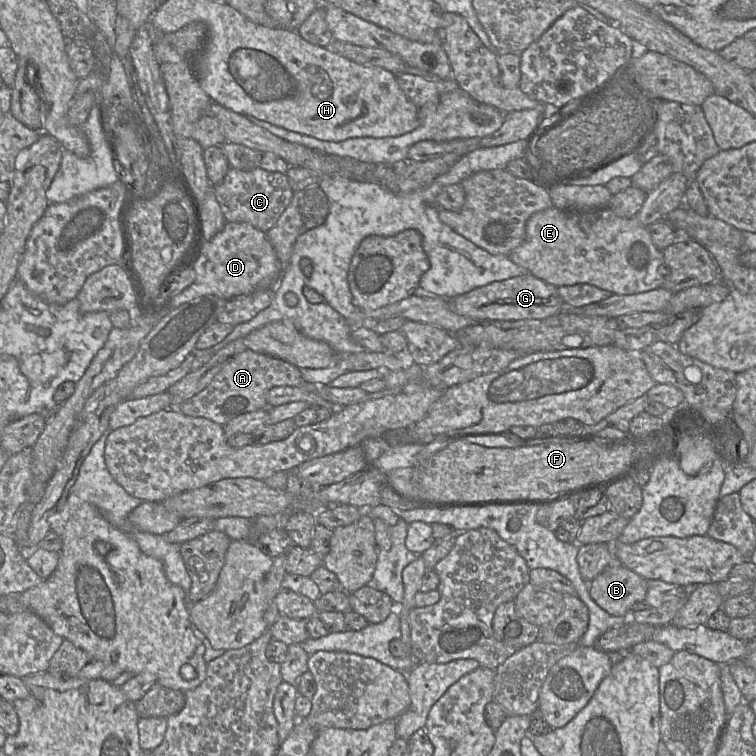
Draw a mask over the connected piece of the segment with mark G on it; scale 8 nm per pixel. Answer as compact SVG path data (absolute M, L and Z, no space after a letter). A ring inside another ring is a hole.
M528 273L474 289L449 301L450 308L474 323L546 319L562 311L564 303L558 289Z

